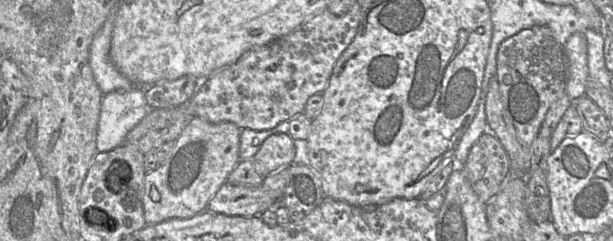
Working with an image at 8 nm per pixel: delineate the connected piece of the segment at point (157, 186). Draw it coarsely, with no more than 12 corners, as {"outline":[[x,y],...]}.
{"outline":[[193,117],[144,178],[146,224],[207,209],[241,129]]}

